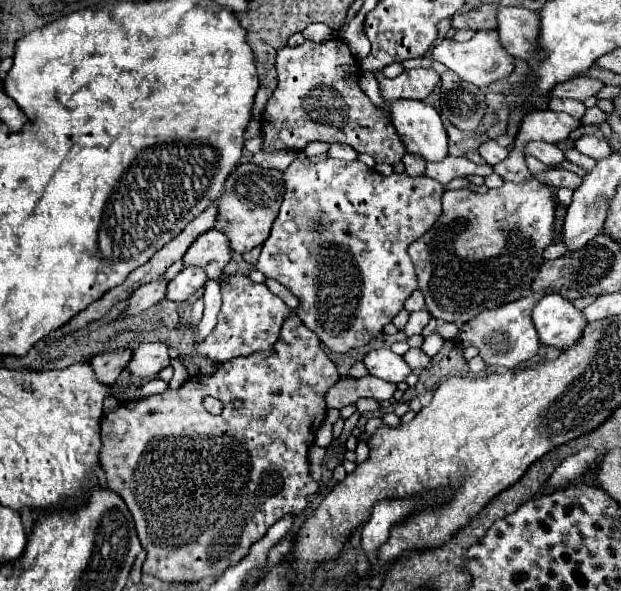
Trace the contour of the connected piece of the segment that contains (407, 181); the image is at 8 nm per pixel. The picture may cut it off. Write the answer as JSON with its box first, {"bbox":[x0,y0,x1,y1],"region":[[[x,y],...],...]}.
{"bbox":[256,159,444,353],"region":[[[296,159],[284,171],[284,179],[284,201],[272,225],[272,233],[262,245],[256,269],[280,281],[300,299],[296,315],[330,351],[344,353],[352,347],[366,345],[394,319],[404,307],[404,301],[418,287],[414,263],[406,249],[438,219],[444,185],[424,175],[410,177],[408,173],[392,173],[384,177],[358,159],[324,159],[318,163]]]}

